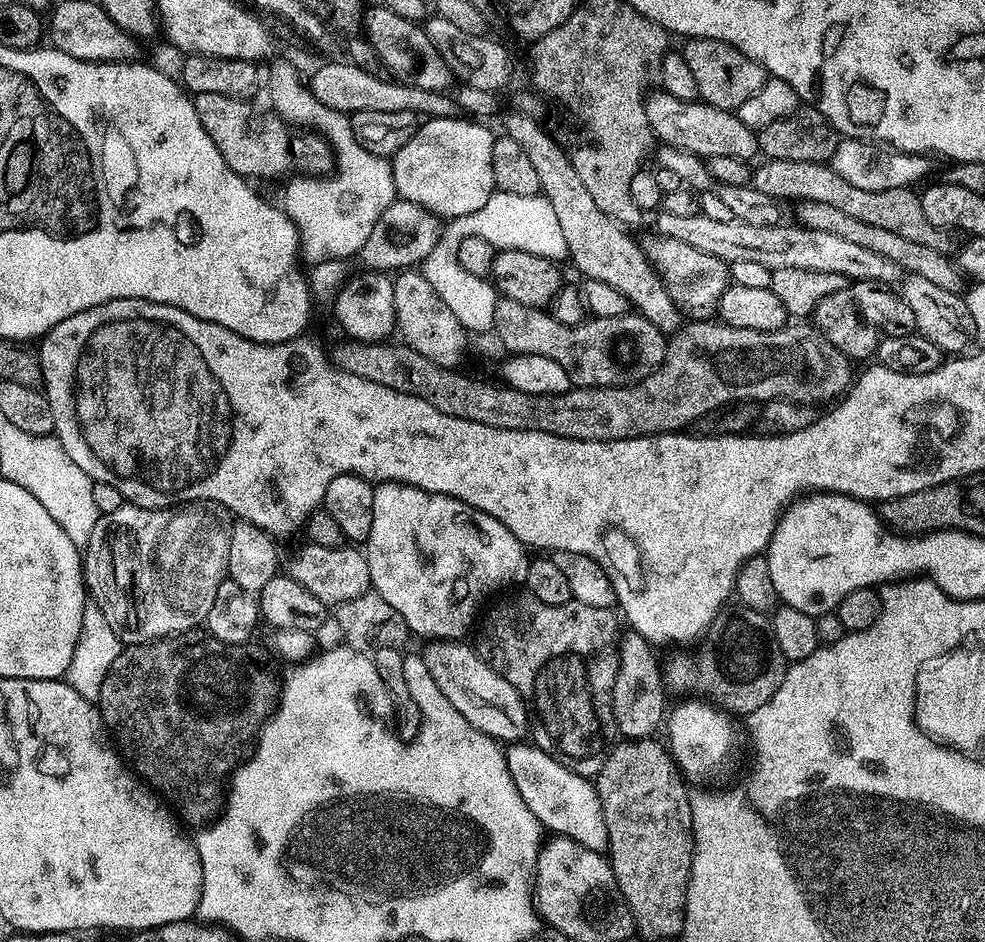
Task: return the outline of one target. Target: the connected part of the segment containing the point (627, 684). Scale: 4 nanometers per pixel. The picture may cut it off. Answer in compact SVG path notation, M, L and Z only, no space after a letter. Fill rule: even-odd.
M631 630L625 631L625 633L626 633L625 636L623 633L623 635L621 635L618 640L618 653L620 655L620 665L618 666L618 672L616 674L616 677L614 678L614 690L612 691L612 718L614 721L615 731L617 733L620 731L621 733L619 735L621 737L629 738L629 739L643 739L643 738L651 737L653 733L655 733L652 731L654 731L655 728L659 726L659 724L661 727L662 721L665 719L666 708L664 712L664 696L666 697L666 685L664 682L664 677L662 675L661 665L659 663L656 665L657 649L653 647L653 645L649 644L646 638L642 638L640 635L638 635L638 633Z

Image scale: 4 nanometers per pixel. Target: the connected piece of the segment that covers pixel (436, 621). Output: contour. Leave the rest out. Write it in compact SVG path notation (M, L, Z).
M393 480L377 483L374 487L374 518L366 541L366 555L372 579L371 591L382 594L382 598L402 614L409 633L416 635L417 632L432 640L467 637L464 635L472 619L474 624L481 611L480 603L499 588L523 585L530 559L529 549L514 538L498 518L490 518L490 514L453 496L434 494Z

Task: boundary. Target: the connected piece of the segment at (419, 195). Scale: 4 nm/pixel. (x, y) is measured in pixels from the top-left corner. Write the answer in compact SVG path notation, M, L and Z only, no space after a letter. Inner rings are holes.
M456 116L425 119L410 142L390 160L397 197L424 207L437 218L455 218L482 210L496 188L492 165L494 133L484 125L487 123L460 119Z

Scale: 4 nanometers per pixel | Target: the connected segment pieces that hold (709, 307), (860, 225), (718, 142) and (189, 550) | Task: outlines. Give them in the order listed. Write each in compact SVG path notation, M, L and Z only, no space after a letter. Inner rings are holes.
M651 234L642 240L644 256L652 264L652 269L660 276L670 298L689 321L710 320L717 315L720 299L730 283L728 265L714 258L714 254L705 254L678 242L678 238Z
M801 200L795 205L795 208L796 217L794 220L799 227L810 230L826 230L826 234L835 234L837 238L846 238L849 242L863 246L865 250L871 250L873 254L882 254L882 258L890 258L890 262L897 264L901 273L926 278L929 282L935 282L942 290L960 292L965 287L965 273L949 253L930 250L930 246L921 246L919 242L910 242L907 238L893 234L890 230L879 226L870 226L867 222L845 214L843 210L837 210L826 202Z
M655 91L647 93L644 109L652 135L661 145L681 148L683 152L690 152L701 158L730 154L734 158L751 161L752 155L760 152L757 133L753 132L750 126L746 126L746 122L742 122L742 118L738 118L735 111L727 112L715 108L699 98L679 100L669 92Z
M125 502L121 508L114 510L114 514L97 515L94 530L90 530L88 545L82 550L82 563L84 566L84 587L91 603L102 610L106 622L110 622L110 630L118 634L121 645L144 644L148 640L157 640L163 636L175 636L177 632L191 632L199 629L207 621L210 606L214 606L214 594L220 583L228 575L228 559L230 558L230 530L234 523L231 512L222 504L211 502L192 502L187 506L180 506L177 512L171 512L171 507L140 508L136 504Z

